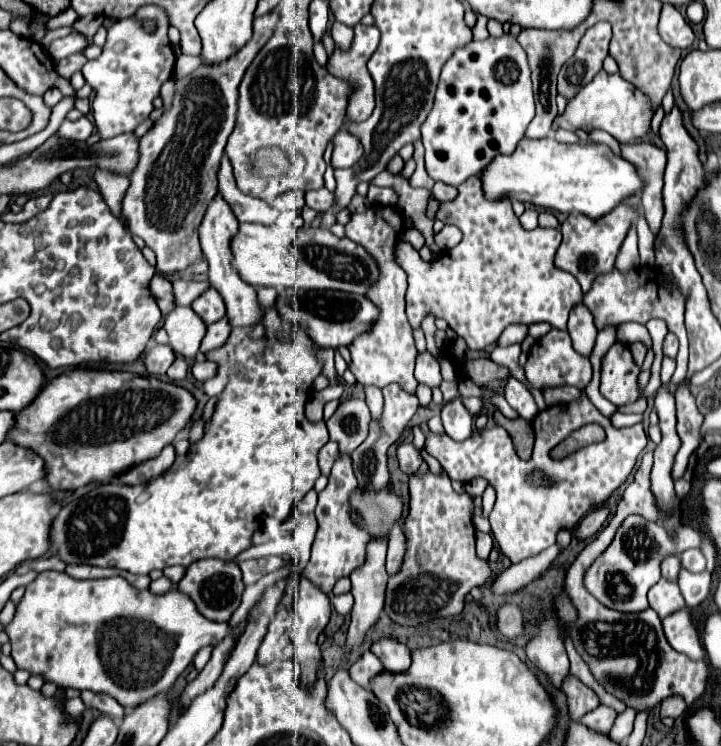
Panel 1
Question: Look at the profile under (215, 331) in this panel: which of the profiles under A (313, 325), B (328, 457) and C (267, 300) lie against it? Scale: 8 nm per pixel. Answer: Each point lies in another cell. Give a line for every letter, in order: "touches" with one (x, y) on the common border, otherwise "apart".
A: apart
B: apart
C: apart

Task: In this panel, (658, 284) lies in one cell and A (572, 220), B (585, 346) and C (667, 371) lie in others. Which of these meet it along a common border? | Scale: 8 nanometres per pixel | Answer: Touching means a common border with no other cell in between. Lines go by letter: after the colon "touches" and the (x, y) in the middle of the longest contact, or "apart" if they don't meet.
A: touches (596, 278)
B: touches (592, 315)
C: touches (673, 373)

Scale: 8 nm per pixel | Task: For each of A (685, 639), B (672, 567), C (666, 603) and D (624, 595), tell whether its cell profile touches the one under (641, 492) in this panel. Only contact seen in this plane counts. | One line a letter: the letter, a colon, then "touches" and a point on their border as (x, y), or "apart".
A: touches (674, 648)
B: apart
C: touches (655, 612)
D: touches (600, 554)

